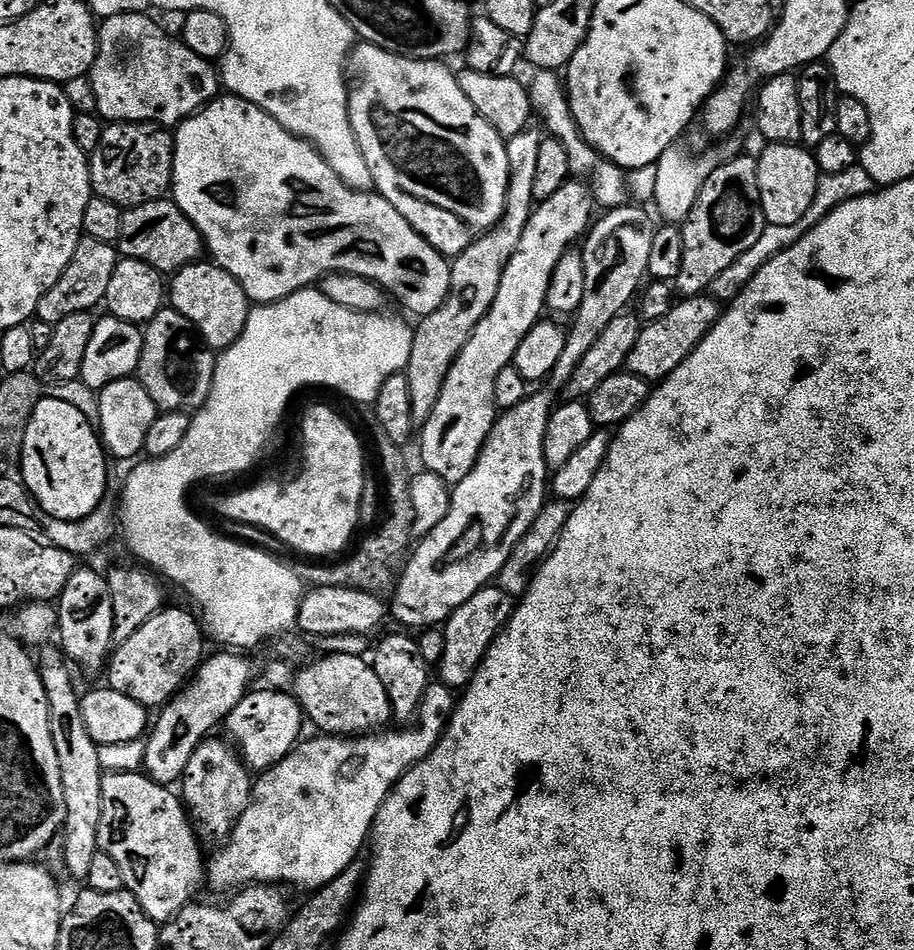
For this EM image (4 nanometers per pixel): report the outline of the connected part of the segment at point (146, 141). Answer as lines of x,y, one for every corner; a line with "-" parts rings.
109,123
102,142
98,142
98,150
90,154
93,193
125,210
167,197
172,186
175,149
173,133
167,127

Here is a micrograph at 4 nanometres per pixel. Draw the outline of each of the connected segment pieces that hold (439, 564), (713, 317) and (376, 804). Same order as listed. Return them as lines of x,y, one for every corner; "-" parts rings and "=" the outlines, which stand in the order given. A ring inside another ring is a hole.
623,206
612,211
605,211
588,229
582,240
582,251
586,262
586,290
582,297
582,306
578,306
572,325
567,325
562,355
554,362
554,370
548,374
546,386
541,392
533,391
518,406
501,411
496,425
490,430
482,450
478,454
478,462
462,482
451,489
452,501
450,510
430,534
426,534
411,549
403,572
400,573
396,587
391,593
390,616
408,628
423,630
443,625
462,606
462,602
470,602
478,590
489,587
499,577
502,566
506,566
506,558
518,546
518,542
530,530
534,518
544,509
546,497
550,492
550,469
546,462
546,426
552,417
552,409
557,407
557,394
563,393
566,382
574,370
578,370
578,362
586,358
590,346
598,342
602,330
614,322
629,307
628,303
637,299
642,285
648,276
650,266
650,250
654,243
657,225
652,224
648,217
647,207
=
711,295
689,296
673,304
670,314
657,320
645,323
638,334
638,342
630,350
627,371
638,374
638,378
649,382
665,380
686,358
690,358
692,351
698,347
710,334
710,330
720,320
722,304
711,300
=
439,682
429,683
424,699
420,701
420,710
418,713
418,721
420,720
420,728
408,728
412,726
404,726
401,732
392,732
393,730
381,730
375,734
365,734
363,736
329,736
327,734
316,734
313,740
305,739
296,745
296,748
286,758
282,758
282,762
278,762
278,766
274,766
270,770
259,773
255,777
252,785
252,801
246,806
246,810
242,814
242,818
238,818
236,828
232,835
228,837
224,848
216,857
209,859
206,864
206,884
212,887
216,892
228,892
247,888
250,884
271,884
273,886
285,886
284,884
293,884
296,888
308,888
307,890
315,890
324,888
330,882
334,882
334,878
338,878
338,874
342,874
342,870
346,870
350,865
357,863
360,851
365,851
366,845
370,840
372,826
376,822
376,816
380,812
381,806
386,802
386,798
395,788
406,773
412,769
415,764
422,762
434,750
434,746
438,746
438,742
444,737
444,732
448,729
448,724
452,720
452,715
456,709
457,693
453,689
448,688
445,684

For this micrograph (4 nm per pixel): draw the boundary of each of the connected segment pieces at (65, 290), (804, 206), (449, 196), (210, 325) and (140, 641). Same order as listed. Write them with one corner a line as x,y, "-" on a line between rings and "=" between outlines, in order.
84,236
74,250
74,258
70,258
70,266
54,282
54,286
42,298
42,302
36,308
35,319
55,326
62,322
62,318
70,318
70,314
82,314
92,312
103,305
106,298
106,290
110,287
110,278
114,278
114,270
118,259
116,244
98,242
94,238
=
768,144
764,153
759,153
758,190
762,198
764,219
776,228
792,228
812,208
816,191
820,188
822,173
816,157
800,144
=
360,42
348,54
344,79
348,82
350,126
362,150
362,158
366,158
366,166
370,166
375,191
382,198
386,198
386,202
390,202
390,206
394,206
394,210
398,210
398,214
402,214
402,218
406,218
406,222
410,222
410,226
414,226
414,230
420,233
426,242
430,242
430,246
437,248
443,256
455,258
462,250
471,246
477,236
486,235
502,218
506,210
506,190
510,186
510,161
506,158
505,137
500,136
498,130
494,130
494,126
490,126
490,122
486,122
486,118
478,114
478,110
474,110
474,102
470,102
470,98
462,94
462,86
458,86
457,73
451,72
448,66
447,63
439,60
415,60
390,54
378,46
=
215,262
188,264
170,280
170,304
196,327
196,335
209,349
223,350
234,346
246,330
250,301
246,290
=
172,606
154,614
142,630
126,638
126,642
113,651
106,665
107,687
118,690
118,694
126,694
126,698
134,698
134,702
143,704
149,710
167,704
192,679
206,656
206,633
201,621
193,616

